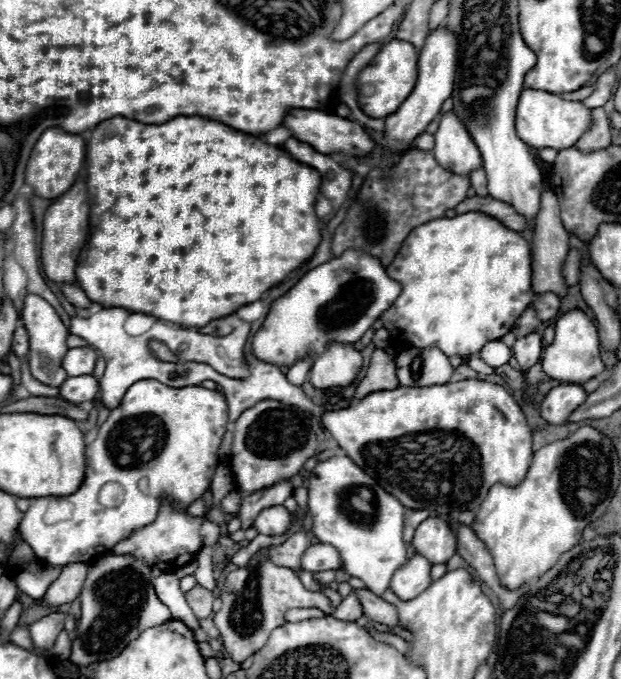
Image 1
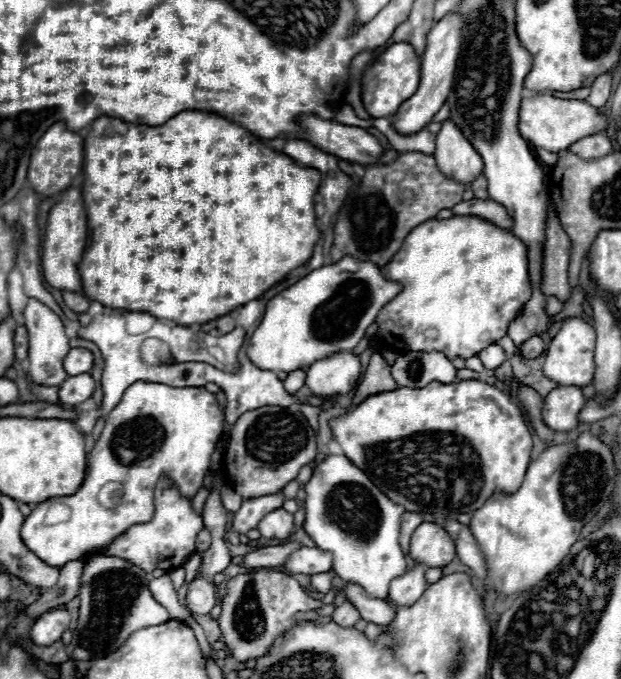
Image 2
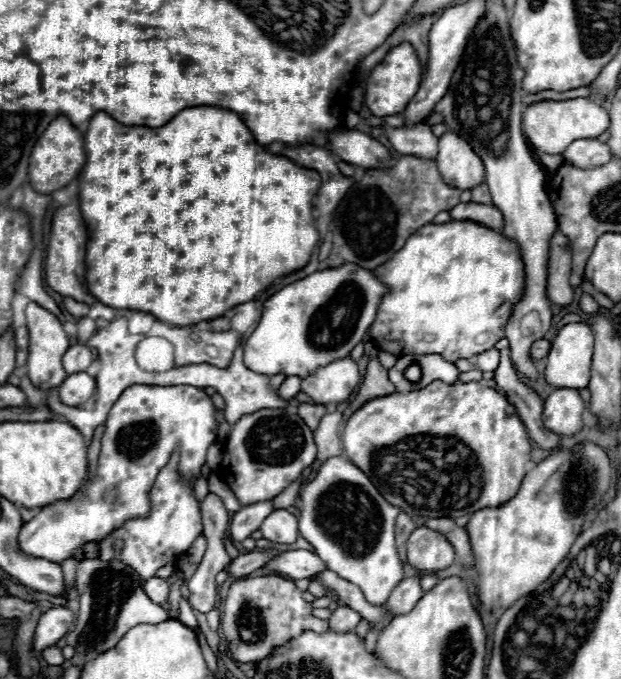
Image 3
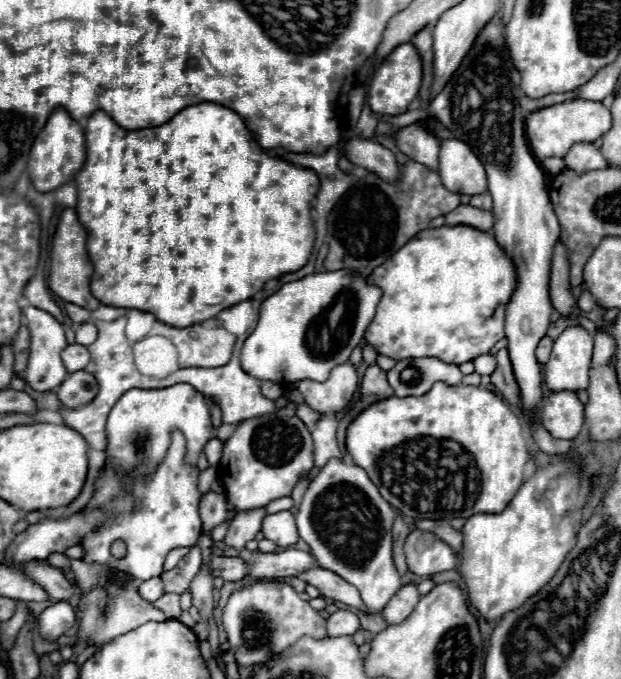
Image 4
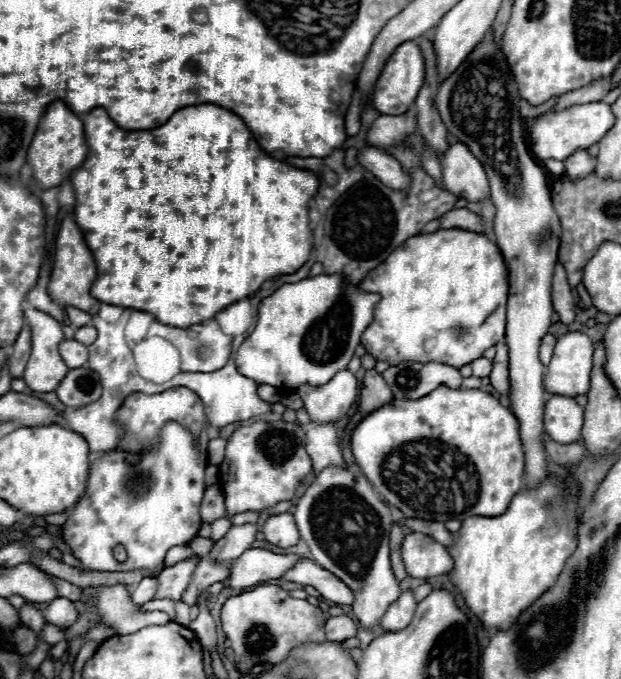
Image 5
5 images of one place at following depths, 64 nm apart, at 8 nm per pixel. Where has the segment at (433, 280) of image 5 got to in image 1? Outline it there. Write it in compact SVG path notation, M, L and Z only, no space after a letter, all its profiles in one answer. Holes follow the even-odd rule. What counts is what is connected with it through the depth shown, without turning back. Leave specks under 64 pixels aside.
M474 212L426 222L408 234L406 246L402 246L402 254L398 252L394 262L386 268L390 278L402 284L402 292L380 318L384 322L384 328L390 332L390 340L402 338L418 348L438 346L446 356L458 354L468 358L486 342L508 334L516 318L534 300L536 292L530 284L530 264L530 242L520 232L506 228L498 218L490 214Z

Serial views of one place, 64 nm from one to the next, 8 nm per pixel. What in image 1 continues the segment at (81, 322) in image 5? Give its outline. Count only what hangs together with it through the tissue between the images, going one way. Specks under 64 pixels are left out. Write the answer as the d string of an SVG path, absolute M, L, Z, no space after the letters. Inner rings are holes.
M78 282L62 284L62 292L64 292L64 296L66 296L76 308L88 308L88 306L92 304L90 298L84 294L84 290L78 286Z

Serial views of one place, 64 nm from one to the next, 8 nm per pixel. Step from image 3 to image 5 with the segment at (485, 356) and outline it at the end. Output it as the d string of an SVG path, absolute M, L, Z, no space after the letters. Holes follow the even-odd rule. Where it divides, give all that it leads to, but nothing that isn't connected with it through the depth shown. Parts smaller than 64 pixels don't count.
M478 358L472 362L472 374L478 378L486 378L492 372L492 360L488 358Z

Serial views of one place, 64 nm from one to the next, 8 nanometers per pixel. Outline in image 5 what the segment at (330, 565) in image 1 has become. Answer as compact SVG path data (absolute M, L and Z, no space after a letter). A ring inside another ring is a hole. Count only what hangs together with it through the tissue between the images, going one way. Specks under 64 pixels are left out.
M250 548L236 558L234 570L224 584L240 590L272 578L282 578L298 560L298 554L274 554L262 548Z

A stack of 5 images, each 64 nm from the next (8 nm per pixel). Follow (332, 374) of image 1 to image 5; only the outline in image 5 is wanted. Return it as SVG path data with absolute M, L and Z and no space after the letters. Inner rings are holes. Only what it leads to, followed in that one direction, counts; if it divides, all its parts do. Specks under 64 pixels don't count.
M346 368L336 372L334 378L324 386L302 384L298 388L298 394L302 396L304 408L308 410L312 422L338 422L356 400L358 382L356 376Z

